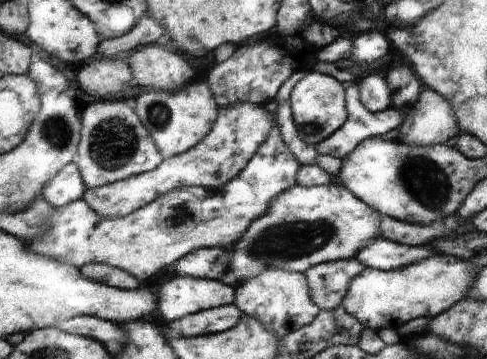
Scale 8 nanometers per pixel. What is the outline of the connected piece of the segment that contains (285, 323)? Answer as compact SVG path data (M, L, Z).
M263 269L257 277L247 279L243 285L234 289L234 297L234 304L242 313L266 324L267 328L277 333L279 339L309 325L321 313L321 308L311 299L306 275L299 272Z

